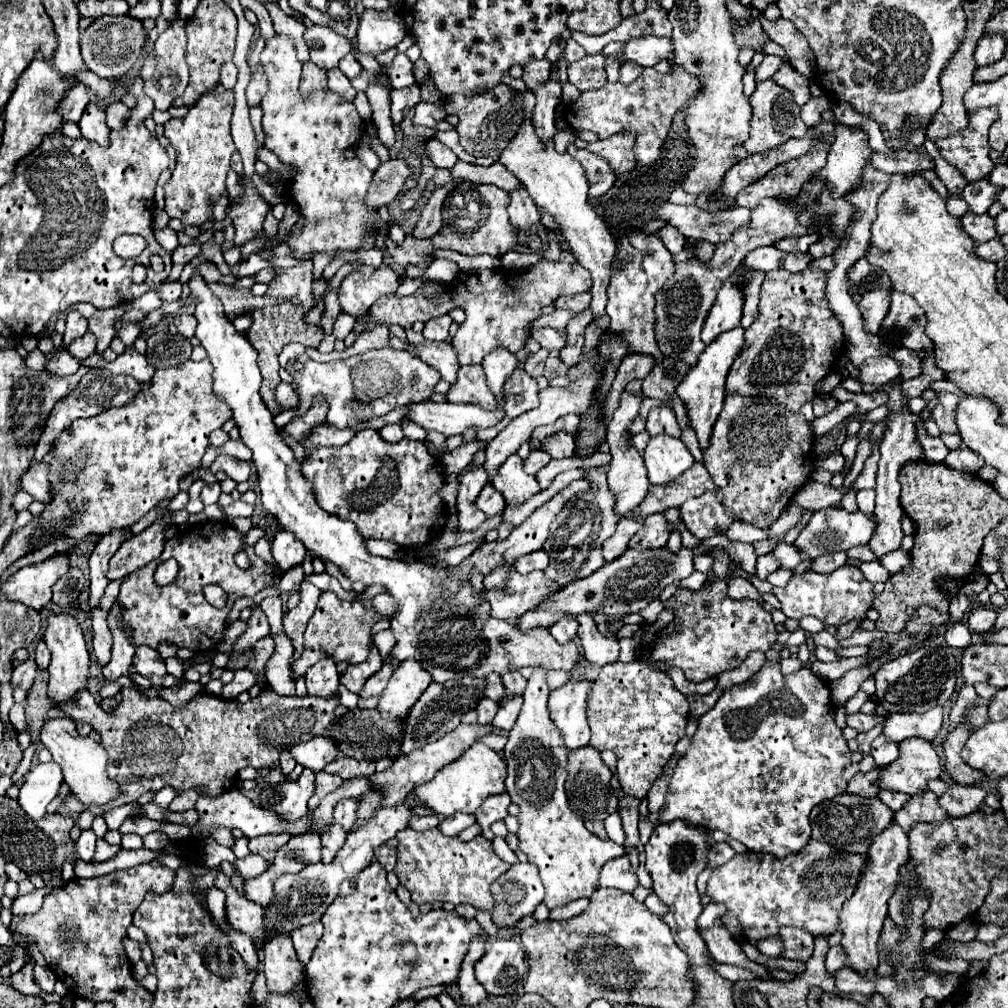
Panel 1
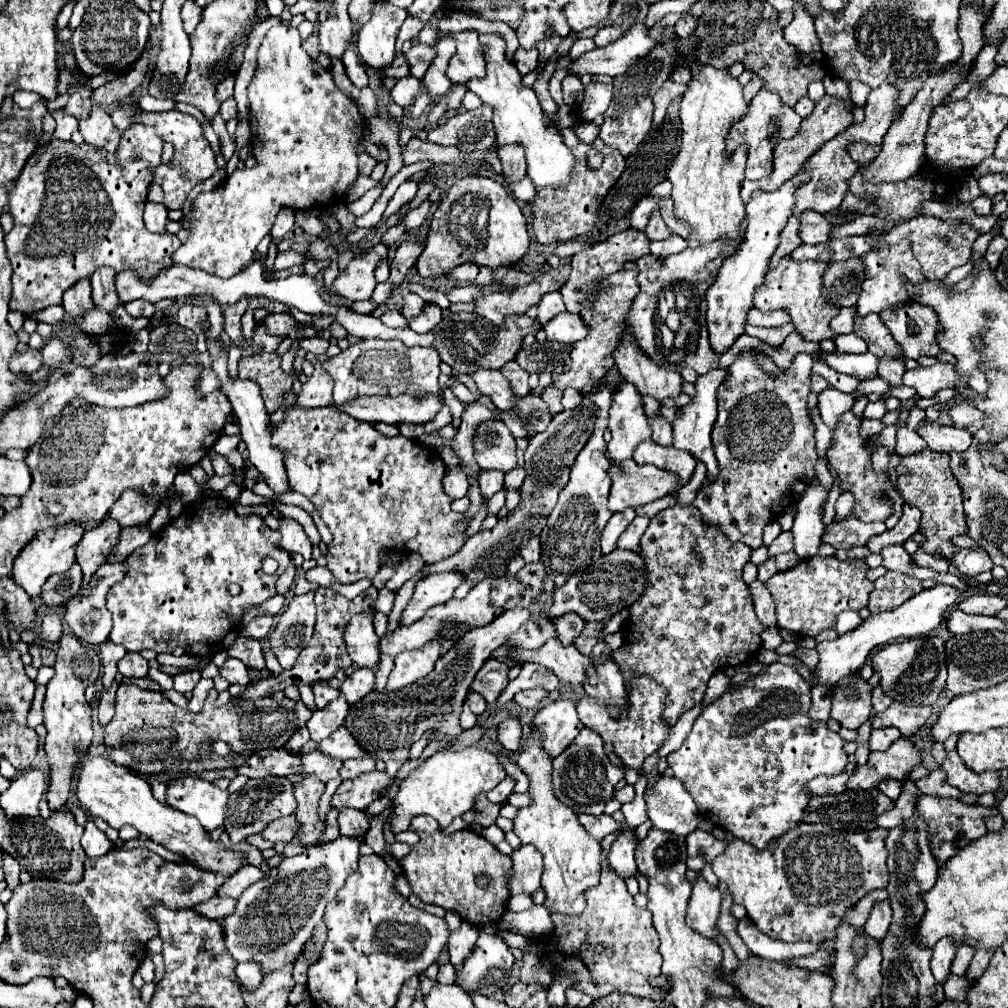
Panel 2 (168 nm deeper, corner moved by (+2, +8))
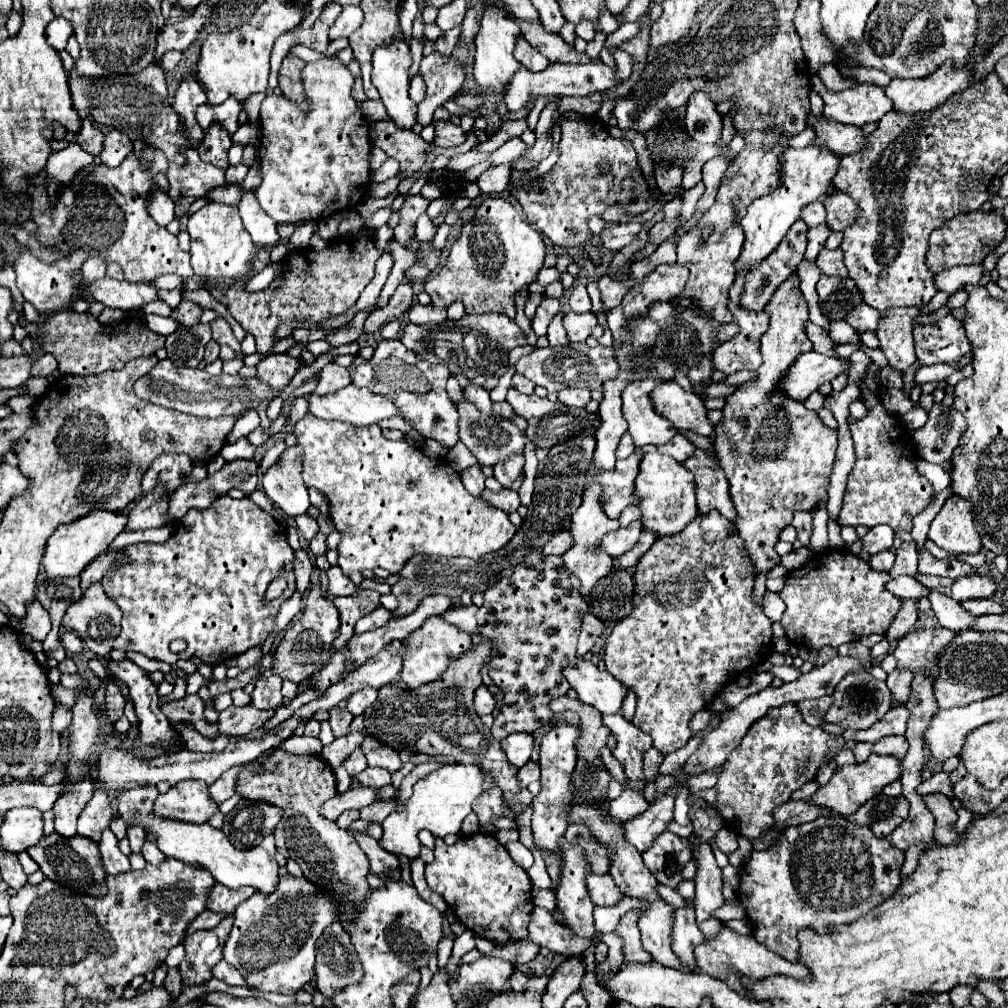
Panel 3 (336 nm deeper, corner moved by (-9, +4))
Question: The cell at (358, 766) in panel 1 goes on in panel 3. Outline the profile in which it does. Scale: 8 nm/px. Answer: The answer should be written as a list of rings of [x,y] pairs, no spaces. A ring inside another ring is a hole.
[[[366,768],[360,774],[356,774],[356,780],[364,786],[382,788],[382,786],[390,784],[390,772],[386,768]]]

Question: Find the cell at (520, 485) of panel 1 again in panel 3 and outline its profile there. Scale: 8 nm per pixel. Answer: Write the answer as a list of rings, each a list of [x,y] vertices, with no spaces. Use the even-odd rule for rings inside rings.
[[[462,400],[456,406],[460,412],[460,440],[478,458],[478,464],[496,466],[498,462],[508,460],[512,454],[524,454],[526,436],[518,426],[514,426],[508,420],[496,420],[492,416],[480,416],[480,412],[476,412],[476,408],[472,408],[466,400]]]

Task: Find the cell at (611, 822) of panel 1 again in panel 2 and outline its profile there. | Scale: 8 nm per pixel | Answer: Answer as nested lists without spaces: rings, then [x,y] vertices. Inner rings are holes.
[[[611,834],[601,840],[601,880],[585,892],[587,912],[579,916],[551,914],[555,930],[543,940],[541,956],[523,954],[521,982],[533,982],[537,968],[561,968],[563,972],[575,972],[579,976],[579,984],[575,988],[593,998],[601,998],[611,992],[629,992],[651,1000],[665,998],[649,984],[649,976],[655,976],[661,970],[659,938],[651,922],[651,912],[633,904],[633,896],[627,892],[625,882],[607,864],[607,854],[615,838],[617,834]]]

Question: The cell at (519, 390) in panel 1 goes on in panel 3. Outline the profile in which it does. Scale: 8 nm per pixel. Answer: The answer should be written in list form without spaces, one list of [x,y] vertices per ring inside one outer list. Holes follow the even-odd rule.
[[[514,374],[514,378],[512,378],[512,388],[516,388],[516,390],[520,390],[520,392],[528,392],[528,394],[534,394],[534,382],[532,380],[528,380],[528,378],[524,378],[524,376],[520,376],[520,374]]]

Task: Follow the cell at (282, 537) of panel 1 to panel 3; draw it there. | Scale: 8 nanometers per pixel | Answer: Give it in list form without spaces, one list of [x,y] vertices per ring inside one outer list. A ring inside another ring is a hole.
[[[306,514],[296,516],[296,526],[298,526],[300,534],[302,534],[308,542],[310,542],[310,540],[316,536],[316,532],[318,532],[318,524],[316,524],[316,520],[310,518],[310,516],[306,516]]]

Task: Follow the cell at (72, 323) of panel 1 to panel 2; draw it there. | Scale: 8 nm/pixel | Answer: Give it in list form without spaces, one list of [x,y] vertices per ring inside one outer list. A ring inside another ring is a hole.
[[[81,280],[81,284],[73,284],[73,288],[69,288],[69,292],[65,292],[65,296],[63,296],[63,308],[69,318],[91,310],[93,308],[91,282]]]

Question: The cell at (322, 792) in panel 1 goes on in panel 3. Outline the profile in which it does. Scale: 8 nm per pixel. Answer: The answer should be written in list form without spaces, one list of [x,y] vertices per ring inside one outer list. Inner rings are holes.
[[[356,748],[344,762],[342,762],[342,766],[346,768],[346,772],[350,774],[350,776],[356,776],[358,772],[362,772],[368,764],[366,764],[366,760],[364,760],[364,754],[360,752],[360,748]]]

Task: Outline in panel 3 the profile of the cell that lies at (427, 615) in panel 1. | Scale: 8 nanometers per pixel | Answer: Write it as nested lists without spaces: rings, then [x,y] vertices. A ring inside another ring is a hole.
[[[576,658],[574,666],[566,666],[562,672],[584,704],[592,704],[602,714],[620,710],[626,688],[610,672],[598,670],[598,666],[584,658]]]

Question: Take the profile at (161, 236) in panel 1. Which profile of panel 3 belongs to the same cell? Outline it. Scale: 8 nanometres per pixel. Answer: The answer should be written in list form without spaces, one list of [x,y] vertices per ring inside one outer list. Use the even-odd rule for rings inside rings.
[[[154,190],[154,192],[152,192],[150,212],[152,212],[152,218],[156,220],[158,226],[168,226],[168,224],[174,220],[174,204],[172,204],[172,200],[170,200],[164,192],[160,192],[160,190]]]

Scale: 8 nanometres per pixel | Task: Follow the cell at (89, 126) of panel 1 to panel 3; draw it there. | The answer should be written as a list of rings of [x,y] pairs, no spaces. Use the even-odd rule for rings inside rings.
[[[116,128],[108,130],[108,134],[104,138],[102,152],[100,152],[100,160],[108,166],[118,166],[130,152],[132,152],[130,138]]]

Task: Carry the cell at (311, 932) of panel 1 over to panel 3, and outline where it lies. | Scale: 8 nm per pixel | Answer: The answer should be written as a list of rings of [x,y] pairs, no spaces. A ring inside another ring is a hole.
[[[332,922],[316,942],[316,986],[330,996],[336,988],[360,980],[360,964],[350,944],[350,936],[340,922]],[[352,966],[352,968],[350,968]],[[352,972],[352,974],[350,974]]]

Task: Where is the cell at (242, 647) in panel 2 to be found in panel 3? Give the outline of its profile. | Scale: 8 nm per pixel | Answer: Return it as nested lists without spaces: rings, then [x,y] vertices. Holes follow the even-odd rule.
[[[266,668],[258,678],[256,678],[256,688],[252,692],[252,704],[260,710],[268,708],[278,708],[284,700],[282,692],[282,678],[274,674],[272,668]]]

